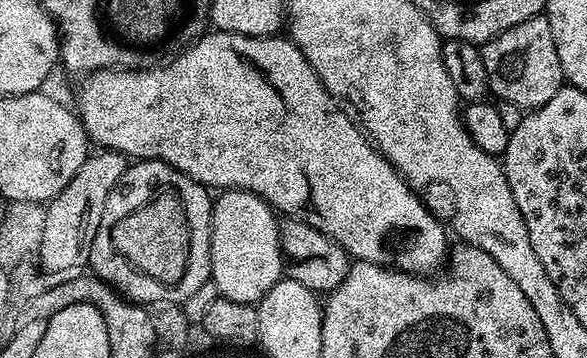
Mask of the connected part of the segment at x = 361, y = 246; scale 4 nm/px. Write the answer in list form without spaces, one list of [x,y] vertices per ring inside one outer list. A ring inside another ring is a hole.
[[[207,31],[199,40],[182,49],[176,57],[166,60],[156,67],[101,69],[98,73],[88,74],[82,81],[85,82],[77,89],[75,109],[94,146],[100,147],[102,150],[113,150],[124,154],[129,159],[162,161],[175,167],[183,175],[195,179],[210,191],[242,189],[248,193],[254,193],[256,197],[262,197],[268,205],[272,205],[278,214],[309,224],[311,227],[317,228],[319,232],[325,233],[331,240],[337,241],[350,258],[376,265],[387,265],[390,269],[401,270],[402,273],[418,275],[436,274],[446,264],[447,250],[450,248],[449,241],[445,238],[446,226],[437,219],[421,197],[417,198],[409,190],[412,189],[410,182],[406,181],[393,164],[381,154],[381,150],[369,140],[360,124],[342,108],[337,98],[332,97],[325,90],[319,75],[315,75],[311,63],[307,63],[307,59],[299,51],[299,47],[294,45],[288,36],[248,37],[234,33]]]

